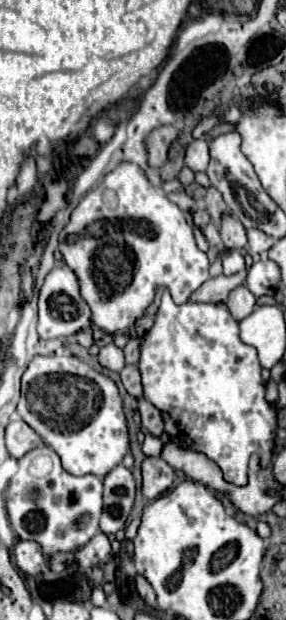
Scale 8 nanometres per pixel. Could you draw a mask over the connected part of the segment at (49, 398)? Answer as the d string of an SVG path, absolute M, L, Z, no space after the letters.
M35 356L21 380L21 400L17 404L17 412L59 454L63 468L75 476L95 474L103 478L109 470L121 464L125 452L129 450L123 404L121 404L121 396L117 392L115 382L103 376L101 372L89 368L79 358Z

